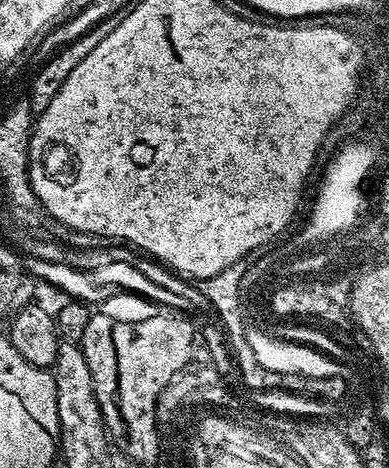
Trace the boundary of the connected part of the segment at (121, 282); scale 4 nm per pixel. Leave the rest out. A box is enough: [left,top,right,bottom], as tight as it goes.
[21,256,197,316]

